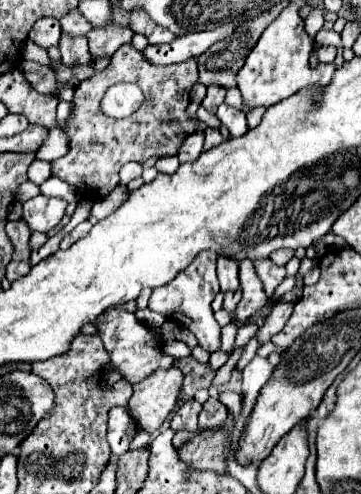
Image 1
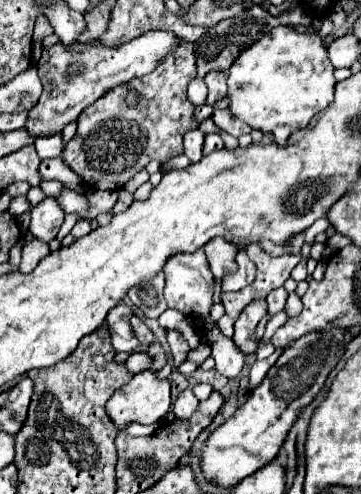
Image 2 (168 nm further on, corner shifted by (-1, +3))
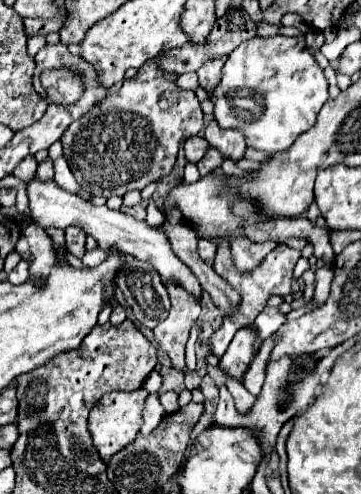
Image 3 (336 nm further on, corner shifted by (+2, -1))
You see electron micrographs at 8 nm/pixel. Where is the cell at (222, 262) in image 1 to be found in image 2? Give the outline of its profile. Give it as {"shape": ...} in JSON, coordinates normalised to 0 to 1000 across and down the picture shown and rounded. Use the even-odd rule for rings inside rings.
{"shape":[[[590,482],[579,494],[568,494],[562,506],[573,514],[573,530],[596,563],[618,563],[634,551],[657,547],[651,518],[662,502],[651,494],[634,494],[629,486],[612,486],[612,482]]]}

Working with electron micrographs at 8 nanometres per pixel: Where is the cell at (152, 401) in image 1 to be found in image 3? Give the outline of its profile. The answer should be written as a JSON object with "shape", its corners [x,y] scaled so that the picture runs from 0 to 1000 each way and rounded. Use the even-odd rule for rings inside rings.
{"shape":[[[399,785],[371,789],[371,794],[305,794],[260,818],[244,842],[244,874],[260,887],[260,899],[271,907],[271,919],[283,931],[316,923],[327,911],[349,907],[360,895],[371,895],[377,879],[388,874],[393,862],[393,826],[410,794]]]}

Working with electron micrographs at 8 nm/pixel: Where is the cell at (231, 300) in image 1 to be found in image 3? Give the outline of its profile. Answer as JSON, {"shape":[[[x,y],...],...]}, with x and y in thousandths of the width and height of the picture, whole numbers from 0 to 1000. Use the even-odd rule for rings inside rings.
{"shape":[[[659,478],[643,486],[643,522],[648,522],[648,534],[665,551],[687,551],[698,547],[709,534],[720,534],[737,514],[748,506],[759,506],[770,498],[765,486],[731,486],[726,494],[715,490],[698,490],[687,486],[681,478]]]}

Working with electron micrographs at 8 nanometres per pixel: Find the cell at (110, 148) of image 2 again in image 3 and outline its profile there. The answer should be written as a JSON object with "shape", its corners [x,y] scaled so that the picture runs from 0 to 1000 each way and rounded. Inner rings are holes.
{"shape":[[[432,117],[410,121],[371,158],[343,162],[327,186],[294,194],[283,211],[266,211],[227,235],[227,243],[211,243],[194,251],[188,267],[172,275],[172,300],[177,320],[216,364],[222,381],[249,389],[255,397],[343,397],[355,385],[393,385],[416,368],[443,364],[449,356],[465,356],[493,312],[493,296],[504,279],[526,279],[554,267],[565,255],[565,235],[548,211],[548,198],[532,182],[504,182],[482,170],[488,150],[465,150],[438,138]]]}

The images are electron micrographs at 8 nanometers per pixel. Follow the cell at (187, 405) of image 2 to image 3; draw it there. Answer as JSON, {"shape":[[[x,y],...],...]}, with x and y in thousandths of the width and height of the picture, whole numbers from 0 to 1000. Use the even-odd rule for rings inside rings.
{"shape":[[[449,794],[443,798],[443,818],[454,822],[460,834],[488,834],[493,822],[493,798],[488,794]]]}

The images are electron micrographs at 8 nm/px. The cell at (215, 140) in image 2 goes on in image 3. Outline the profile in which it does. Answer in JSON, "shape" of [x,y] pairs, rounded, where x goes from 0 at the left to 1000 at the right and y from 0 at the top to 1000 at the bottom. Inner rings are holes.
{"shape":[[[582,300],[582,304],[571,308],[571,316],[548,328],[548,344],[554,344],[560,356],[571,356],[571,352],[593,348],[598,340],[609,340],[615,328],[620,328],[620,316],[615,316],[598,300]]]}

